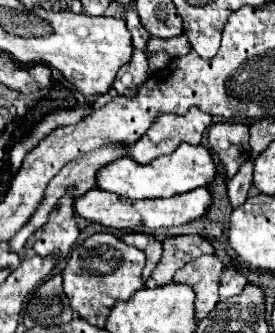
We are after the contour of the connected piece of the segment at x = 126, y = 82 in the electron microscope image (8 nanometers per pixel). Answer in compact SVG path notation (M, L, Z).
M134 49L132 51L132 61L128 65L124 65L124 69L120 69L120 73L116 75L114 89L120 95L132 95L134 89L148 79L148 75L150 75L150 71L148 71L148 55L144 51Z

